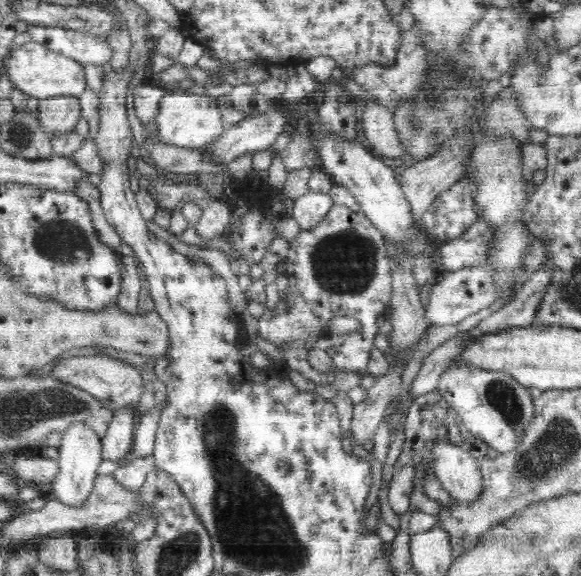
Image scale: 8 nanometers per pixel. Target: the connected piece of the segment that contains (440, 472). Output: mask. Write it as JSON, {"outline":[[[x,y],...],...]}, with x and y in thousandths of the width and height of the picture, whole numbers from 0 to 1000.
{"outline":[[[754,766],[744,776],[745,814],[761,847],[783,870],[812,873],[830,858],[831,826],[824,799],[809,785],[771,769]]]}

